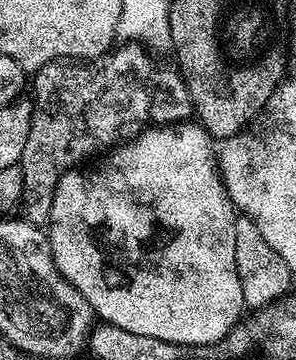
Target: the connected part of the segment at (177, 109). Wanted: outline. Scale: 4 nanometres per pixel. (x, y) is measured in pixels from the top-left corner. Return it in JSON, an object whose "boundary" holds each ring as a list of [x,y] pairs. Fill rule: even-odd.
{"boundary":[[[126,41],[97,59],[82,61],[77,65],[39,67],[33,72],[33,115],[24,143],[24,158],[20,163],[24,173],[23,204],[30,199],[52,199],[62,174],[75,170],[81,164],[78,162],[88,158],[93,151],[101,152],[119,141],[132,139],[149,123],[169,125],[187,120],[191,116],[193,107],[185,79],[173,66],[165,67],[152,56],[154,55],[141,43]]]}

